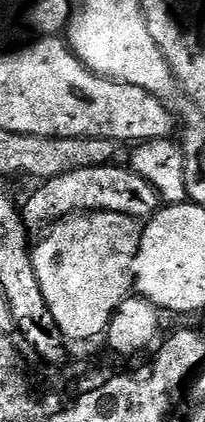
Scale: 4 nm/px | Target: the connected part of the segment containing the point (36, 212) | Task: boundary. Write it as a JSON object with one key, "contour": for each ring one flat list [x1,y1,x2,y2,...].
{"contour":[[98,164,91,168,79,168,75,172,67,172,63,176,46,178,38,186,41,187,20,207,21,215,29,228,48,227,58,218,78,213,82,208,110,210,138,220,147,220,163,206,159,192,155,192,151,183,143,180,143,176,139,176,139,172,129,169,125,164,121,164,121,166]]}

